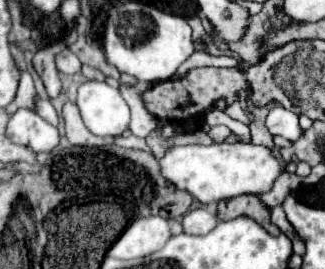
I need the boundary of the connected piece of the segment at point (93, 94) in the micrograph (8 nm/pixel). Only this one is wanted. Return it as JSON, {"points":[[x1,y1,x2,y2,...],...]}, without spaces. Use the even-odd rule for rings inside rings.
{"points":[[85,81,77,91,77,107,85,127,99,137,121,135,129,125,125,99,107,83]]}

